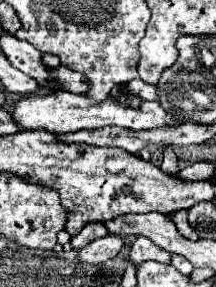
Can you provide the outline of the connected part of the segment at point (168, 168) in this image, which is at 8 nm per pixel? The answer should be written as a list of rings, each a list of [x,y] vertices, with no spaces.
[[[168,146],[164,148],[164,160],[162,160],[162,166],[160,166],[160,168],[162,168],[164,172],[172,174],[172,176],[176,176],[176,172],[178,172],[178,158],[176,158],[174,152],[170,152]]]

